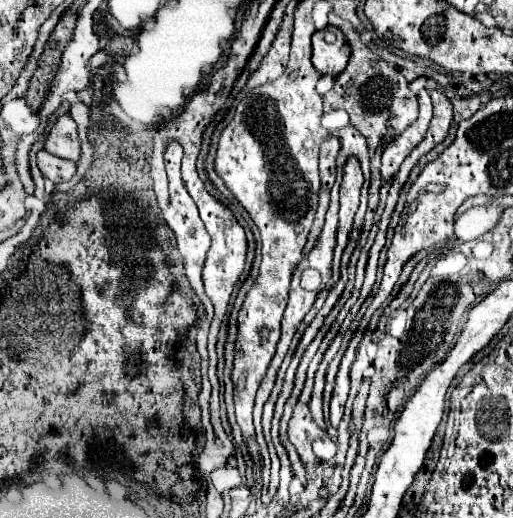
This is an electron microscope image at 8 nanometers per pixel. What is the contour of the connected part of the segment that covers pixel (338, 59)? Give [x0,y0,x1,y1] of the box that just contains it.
[312,27,350,75]

